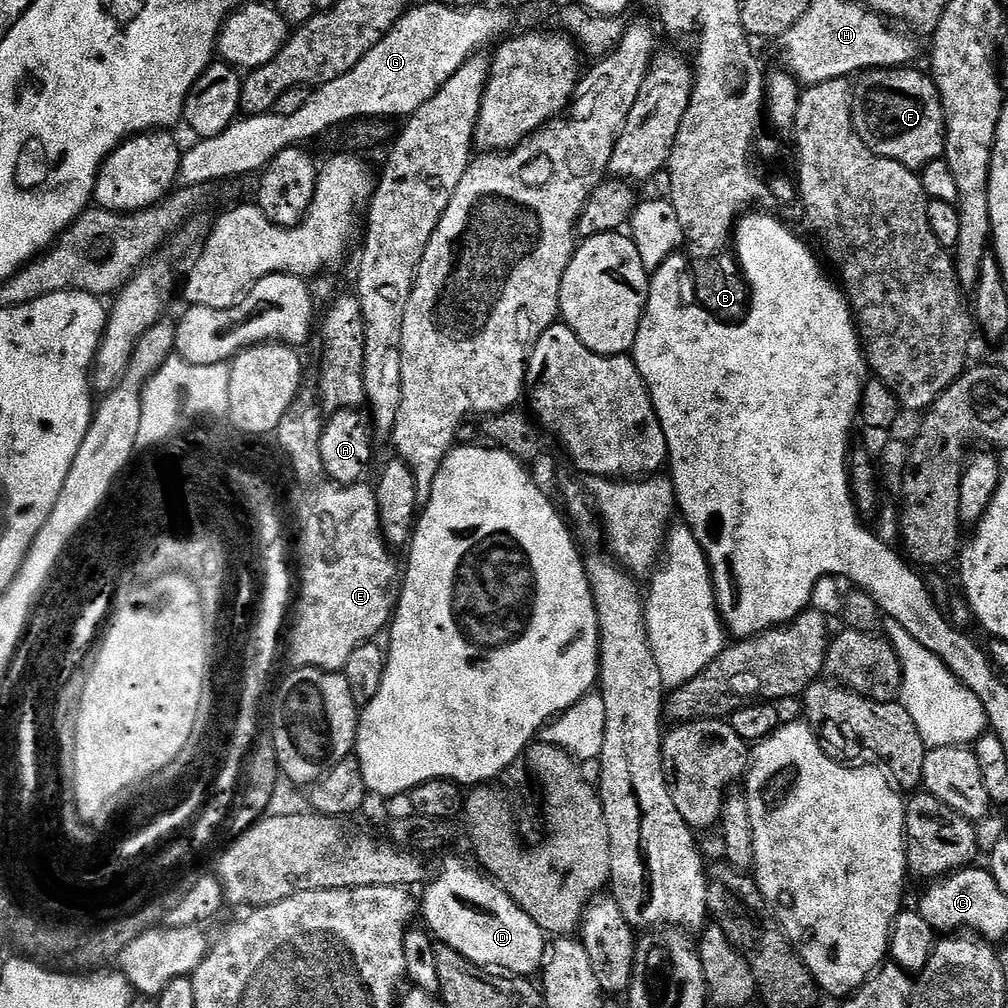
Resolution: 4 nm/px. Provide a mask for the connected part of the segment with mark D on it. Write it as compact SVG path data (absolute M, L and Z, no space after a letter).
M448 860L440 873L427 881L424 900L422 896L422 920L424 916L427 931L440 944L448 944L462 958L478 966L514 976L535 977L546 959L545 932L509 898L497 881L473 868L464 860Z

